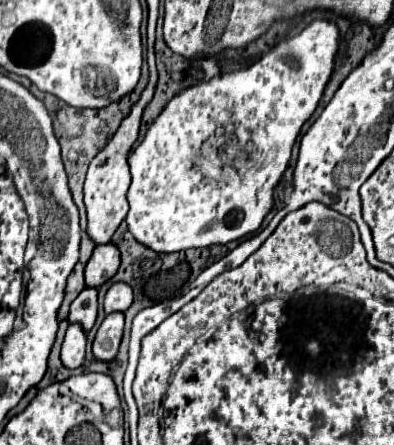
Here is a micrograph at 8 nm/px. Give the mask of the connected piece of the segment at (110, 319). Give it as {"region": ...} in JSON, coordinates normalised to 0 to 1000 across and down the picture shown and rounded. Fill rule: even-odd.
{"region":[[[289,701],[264,715],[264,724],[249,737],[249,751],[239,760],[234,787],[244,809],[284,809],[299,791],[305,764],[310,764],[310,737],[315,737],[315,706]]]}

